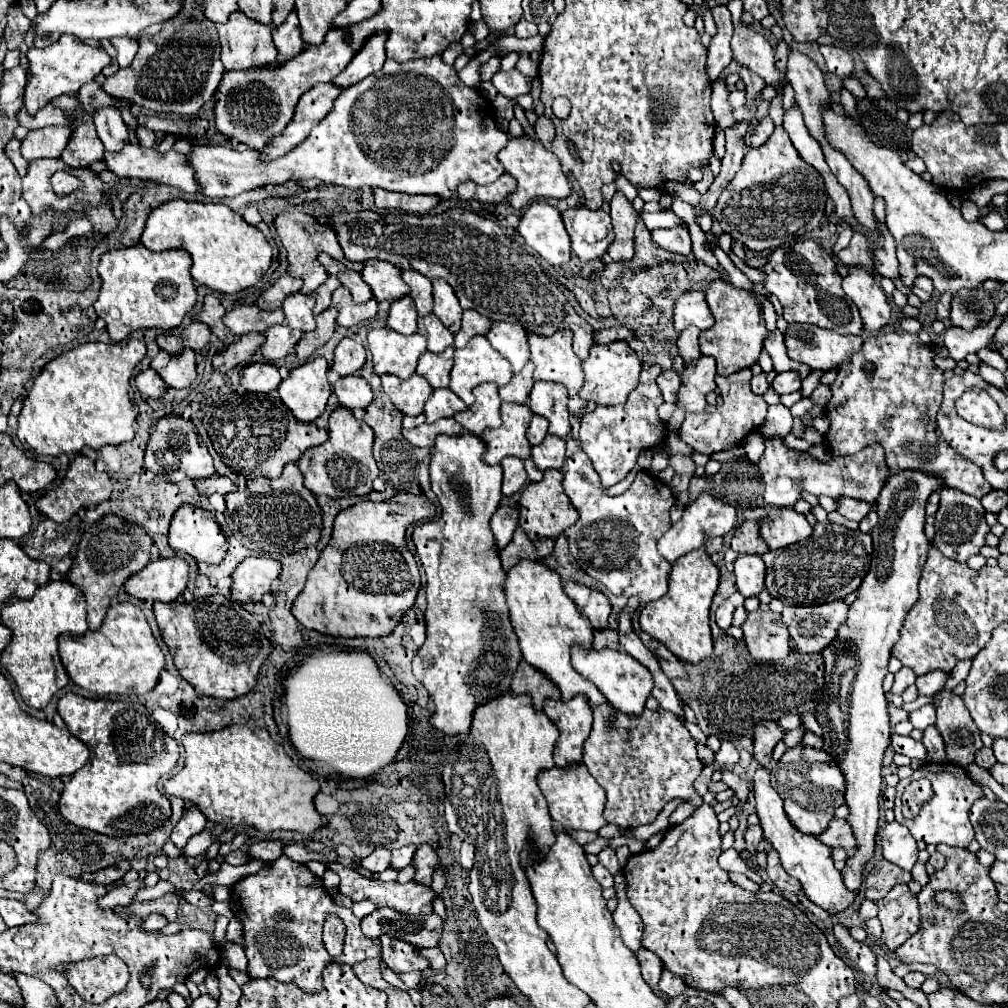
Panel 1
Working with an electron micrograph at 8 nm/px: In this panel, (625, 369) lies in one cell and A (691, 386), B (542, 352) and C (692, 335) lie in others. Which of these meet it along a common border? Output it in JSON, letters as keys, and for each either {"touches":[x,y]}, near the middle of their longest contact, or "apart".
{"A":"apart","B":{"touches":[582,383]},"C":"apart"}

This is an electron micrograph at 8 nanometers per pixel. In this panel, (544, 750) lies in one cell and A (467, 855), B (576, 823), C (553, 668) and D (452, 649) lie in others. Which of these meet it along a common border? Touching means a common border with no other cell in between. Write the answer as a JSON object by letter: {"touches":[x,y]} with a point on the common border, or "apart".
{"A":{"touches":[474,852]},"B":{"touches":[543,795]},"C":"apart","D":{"touches":[480,704]}}

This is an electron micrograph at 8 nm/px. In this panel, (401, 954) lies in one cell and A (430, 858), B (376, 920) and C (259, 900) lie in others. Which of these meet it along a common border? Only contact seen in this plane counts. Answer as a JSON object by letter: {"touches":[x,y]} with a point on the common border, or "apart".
{"A":"apart","B":{"touches":[401,939]},"C":{"touches":[381,947]}}

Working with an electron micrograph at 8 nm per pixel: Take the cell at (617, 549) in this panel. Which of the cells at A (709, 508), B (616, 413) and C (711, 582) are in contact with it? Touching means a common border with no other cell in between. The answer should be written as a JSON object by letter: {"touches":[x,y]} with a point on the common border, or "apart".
{"A":{"touches":[658,548]},"B":{"touches":[593,466]},"C":{"touches":[666,590]}}

